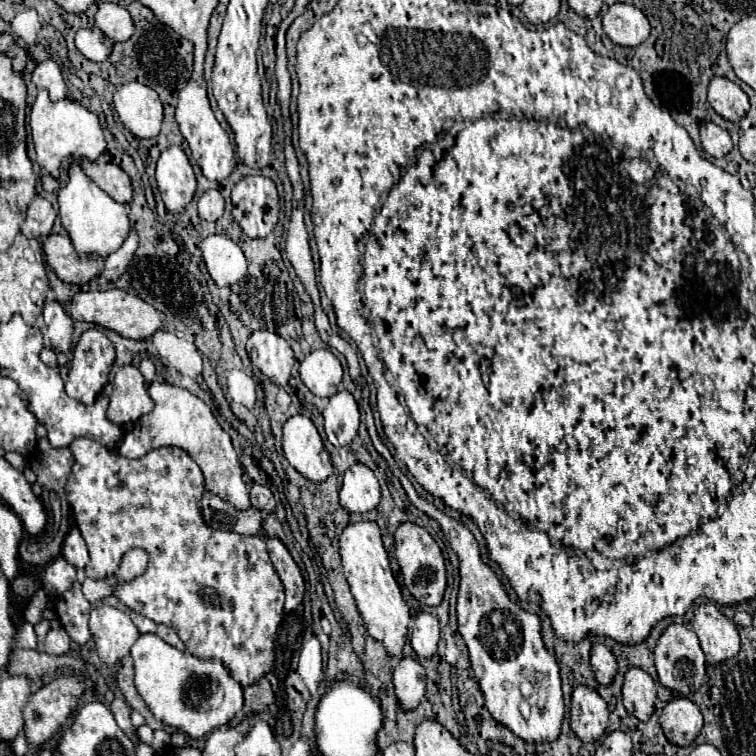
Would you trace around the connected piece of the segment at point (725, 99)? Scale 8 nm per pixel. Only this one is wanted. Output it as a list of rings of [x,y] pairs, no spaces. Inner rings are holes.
[[[713,78],[709,84],[711,108],[729,122],[739,122],[749,112],[747,94],[727,78]]]

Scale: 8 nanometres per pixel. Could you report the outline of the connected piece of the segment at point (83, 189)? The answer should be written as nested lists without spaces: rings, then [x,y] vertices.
[[[71,164],[69,182],[59,190],[57,198],[59,198],[58,217],[61,218],[63,228],[69,232],[69,238],[79,256],[97,254],[101,258],[107,258],[125,242],[125,238],[131,232],[125,204],[119,204],[109,194],[105,194],[93,180],[89,180],[89,176],[85,176],[79,164]]]

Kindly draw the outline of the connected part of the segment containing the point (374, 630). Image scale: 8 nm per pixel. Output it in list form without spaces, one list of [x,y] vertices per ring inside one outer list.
[[[375,522],[349,524],[339,536],[339,552],[343,574],[351,586],[351,594],[367,632],[385,646],[385,652],[389,656],[401,656],[409,632],[409,606],[401,596],[397,580],[393,578],[389,558],[381,542],[379,526]]]

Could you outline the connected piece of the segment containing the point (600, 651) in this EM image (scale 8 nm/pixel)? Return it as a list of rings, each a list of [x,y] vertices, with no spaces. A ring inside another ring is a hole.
[[[595,644],[591,650],[591,668],[599,684],[607,686],[613,682],[617,674],[617,660],[603,644]]]

